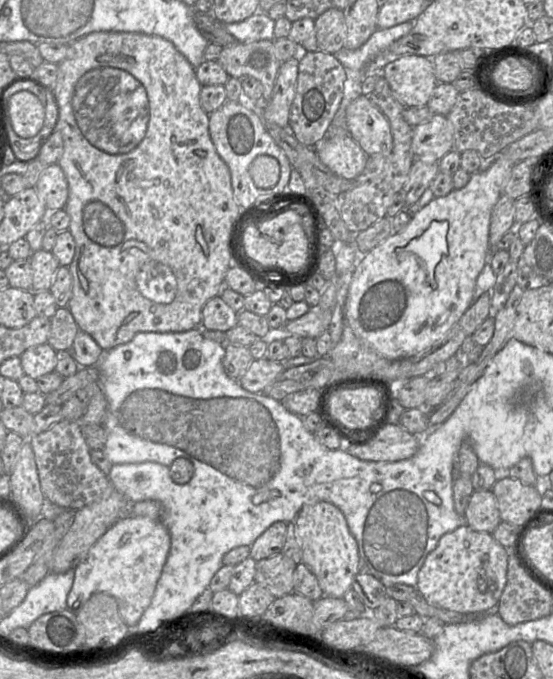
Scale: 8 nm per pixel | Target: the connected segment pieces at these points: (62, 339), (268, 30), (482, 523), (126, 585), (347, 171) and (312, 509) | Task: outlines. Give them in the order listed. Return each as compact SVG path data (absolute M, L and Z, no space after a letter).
M58 307L51 317L51 328L48 344L56 351L71 351L79 327L68 309Z
M258 11L241 22L225 24L225 27L239 43L275 39L275 20L263 11Z
M491 490L473 491L464 518L471 529L492 534L501 522L493 492Z
M132 514L118 519L76 566L66 609L77 613L93 594L106 593L116 599L125 624L129 627L136 625L151 603L170 547L170 534L161 520Z
M350 135L327 136L313 147L320 161L336 175L355 180L365 169L368 155Z
M320 501L303 506L294 522L302 549L302 563L316 576L324 596L343 598L361 572L358 544L343 512L330 502Z

